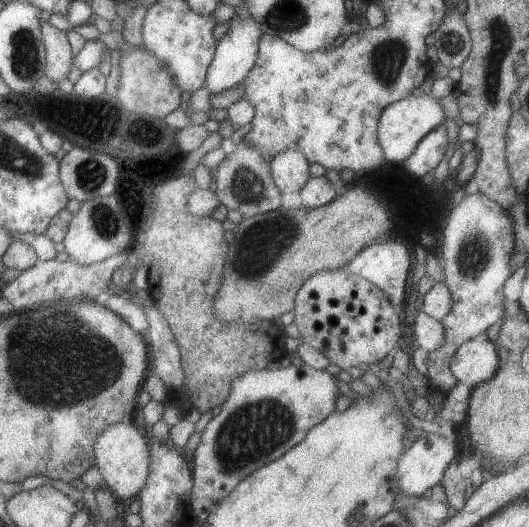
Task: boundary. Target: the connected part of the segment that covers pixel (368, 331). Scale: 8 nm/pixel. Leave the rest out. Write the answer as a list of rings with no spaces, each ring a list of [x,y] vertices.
[[[345,269],[320,271],[308,278],[296,295],[294,312],[300,340],[346,371],[362,362],[374,368],[397,348],[405,328],[403,307],[392,304],[374,283]]]

